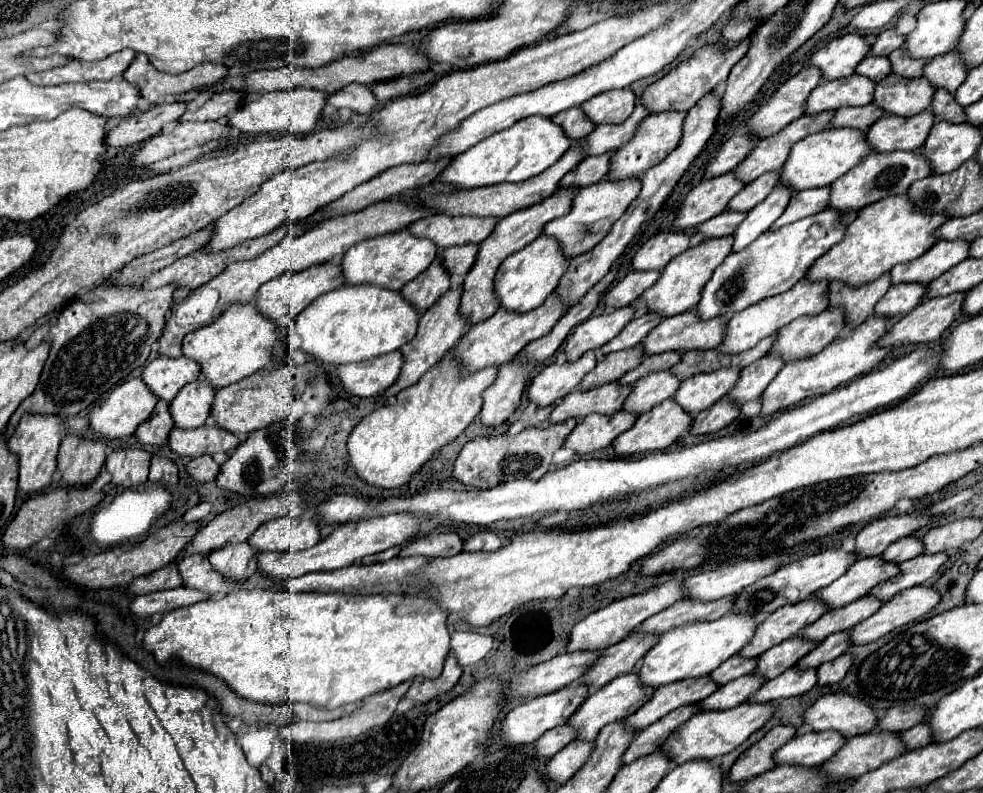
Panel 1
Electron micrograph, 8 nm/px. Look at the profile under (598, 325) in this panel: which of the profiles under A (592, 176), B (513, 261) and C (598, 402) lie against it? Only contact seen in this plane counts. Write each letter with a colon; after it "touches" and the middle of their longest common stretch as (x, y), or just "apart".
A: apart
B: apart
C: apart

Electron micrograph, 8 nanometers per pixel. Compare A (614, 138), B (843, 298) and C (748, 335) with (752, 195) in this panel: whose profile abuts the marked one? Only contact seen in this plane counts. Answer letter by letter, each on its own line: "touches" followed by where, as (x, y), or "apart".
A: apart
B: apart
C: apart

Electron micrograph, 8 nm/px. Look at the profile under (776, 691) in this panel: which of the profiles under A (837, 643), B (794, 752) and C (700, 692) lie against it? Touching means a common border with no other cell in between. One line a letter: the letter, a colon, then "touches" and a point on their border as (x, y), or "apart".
A: touches (806, 667)
B: apart
C: apart

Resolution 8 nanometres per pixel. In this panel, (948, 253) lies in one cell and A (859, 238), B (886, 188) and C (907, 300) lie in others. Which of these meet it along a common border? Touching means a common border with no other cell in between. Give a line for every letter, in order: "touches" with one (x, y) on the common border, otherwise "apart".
A: touches (916, 257)
B: apart
C: touches (910, 282)

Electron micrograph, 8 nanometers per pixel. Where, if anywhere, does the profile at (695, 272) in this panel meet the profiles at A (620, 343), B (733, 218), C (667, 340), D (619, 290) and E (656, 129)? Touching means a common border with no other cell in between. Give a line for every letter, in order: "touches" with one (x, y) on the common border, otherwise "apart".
A: touches (656, 312)
B: touches (718, 236)
C: touches (678, 313)
D: touches (652, 285)
E: apart

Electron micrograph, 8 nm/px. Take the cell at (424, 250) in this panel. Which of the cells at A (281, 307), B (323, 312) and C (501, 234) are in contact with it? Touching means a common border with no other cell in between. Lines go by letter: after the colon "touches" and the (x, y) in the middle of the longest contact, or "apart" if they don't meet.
A: touches (342, 271)
B: touches (374, 284)
C: apart

